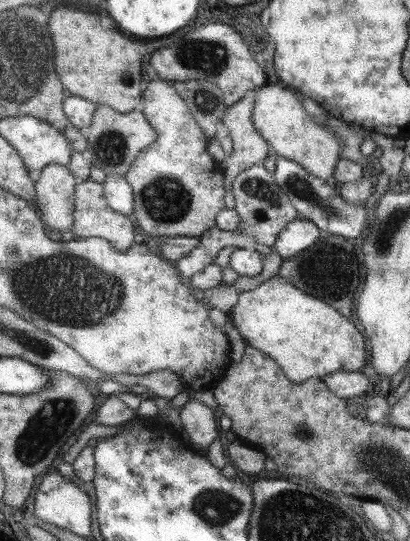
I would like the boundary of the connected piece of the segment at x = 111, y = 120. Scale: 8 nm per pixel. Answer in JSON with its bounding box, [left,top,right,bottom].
[86,105,156,176]

